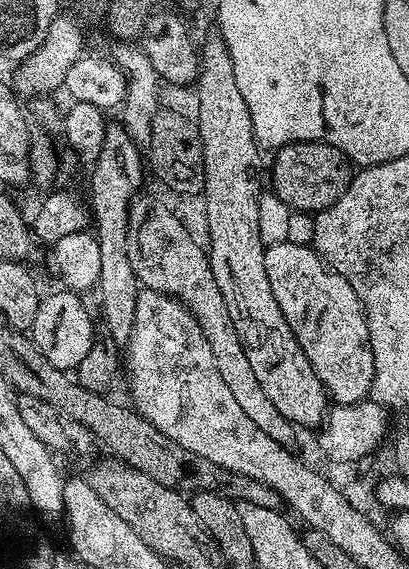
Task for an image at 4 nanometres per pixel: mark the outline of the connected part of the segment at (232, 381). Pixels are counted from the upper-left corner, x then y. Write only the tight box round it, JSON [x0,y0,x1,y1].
[126,194,296,445]

